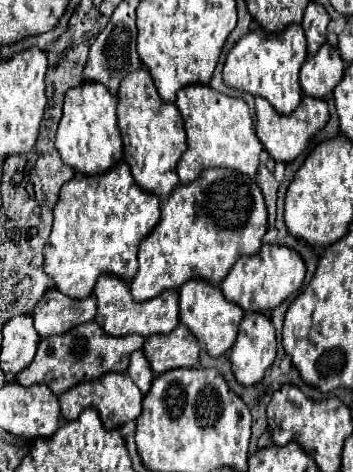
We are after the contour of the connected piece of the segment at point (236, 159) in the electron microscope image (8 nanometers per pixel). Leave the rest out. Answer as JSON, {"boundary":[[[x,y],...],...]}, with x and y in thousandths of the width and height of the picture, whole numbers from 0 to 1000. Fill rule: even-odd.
{"boundary":[[[541,178],[535,186],[518,186],[501,199],[496,220],[518,246],[535,301],[535,314],[524,318],[501,352],[513,390],[547,386],[581,356],[609,356],[609,352],[649,356],[711,377],[728,369],[745,305],[722,288],[705,225],[683,208],[637,203],[581,178]]]}

